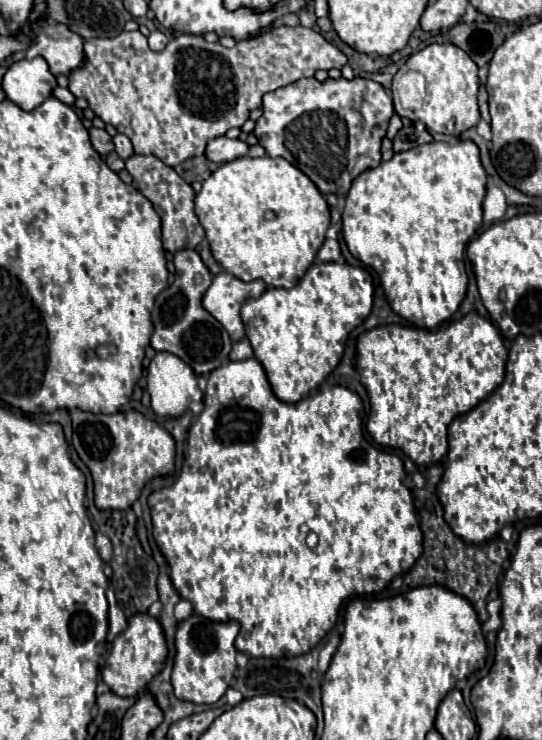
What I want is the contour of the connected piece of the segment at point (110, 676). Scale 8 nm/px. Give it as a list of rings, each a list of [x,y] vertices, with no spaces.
[[[135,614],[129,620],[129,628],[113,640],[111,654],[107,656],[103,668],[103,682],[117,696],[137,696],[141,690],[147,688],[153,676],[161,672],[165,658],[167,658],[167,644],[161,624],[149,614]]]

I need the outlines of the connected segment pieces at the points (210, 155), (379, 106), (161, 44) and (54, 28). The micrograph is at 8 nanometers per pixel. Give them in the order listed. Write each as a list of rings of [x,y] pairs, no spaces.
[[[221,136],[221,138],[213,138],[209,140],[207,148],[205,148],[205,156],[207,160],[211,162],[217,162],[217,164],[225,164],[225,162],[231,162],[235,158],[241,158],[245,156],[249,150],[249,146],[241,140],[231,140],[227,136]]]
[[[301,78],[263,98],[263,116],[253,134],[267,156],[281,156],[307,174],[323,196],[345,196],[353,178],[381,162],[381,140],[385,138],[391,116],[395,114],[391,96],[379,82],[359,78],[319,82]]]
[[[155,30],[155,32],[149,34],[149,48],[155,50],[155,52],[163,50],[163,48],[167,46],[167,42],[169,42],[169,38],[167,38],[165,32],[161,32],[161,30]]]
[[[45,24],[41,32],[35,36],[33,44],[25,50],[25,58],[33,60],[37,56],[45,58],[49,64],[49,70],[57,74],[69,74],[75,68],[81,68],[85,62],[83,52],[83,38],[79,34],[73,34],[69,26],[61,26],[61,38],[55,38],[59,32],[57,24]]]

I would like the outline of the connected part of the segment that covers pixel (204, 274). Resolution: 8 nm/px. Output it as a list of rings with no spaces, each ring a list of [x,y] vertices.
[[[179,250],[175,254],[175,280],[169,288],[165,288],[151,312],[153,318],[153,336],[151,346],[161,352],[171,352],[185,360],[197,374],[209,374],[211,370],[229,362],[231,338],[227,330],[203,308],[203,294],[211,286],[211,272],[203,264],[201,256],[195,250]]]

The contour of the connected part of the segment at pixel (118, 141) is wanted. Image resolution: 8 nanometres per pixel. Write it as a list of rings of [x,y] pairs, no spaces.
[[[117,134],[113,138],[113,144],[115,144],[115,152],[119,154],[121,160],[127,160],[129,156],[133,156],[133,144],[125,134]]]

